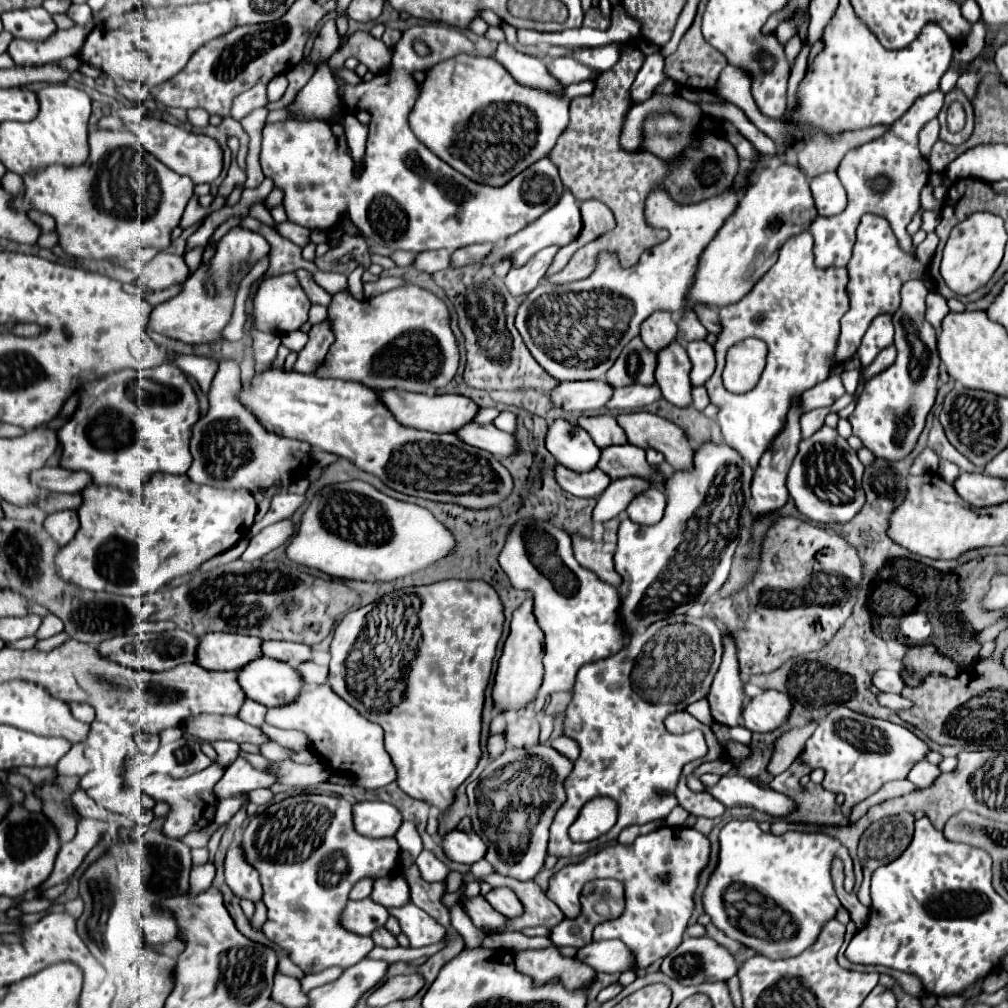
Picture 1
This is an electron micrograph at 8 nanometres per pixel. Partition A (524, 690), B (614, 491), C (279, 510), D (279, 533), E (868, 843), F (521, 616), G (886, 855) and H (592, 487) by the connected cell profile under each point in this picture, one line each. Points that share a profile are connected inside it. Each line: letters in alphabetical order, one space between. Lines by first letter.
A F
B
C
D
E G
H

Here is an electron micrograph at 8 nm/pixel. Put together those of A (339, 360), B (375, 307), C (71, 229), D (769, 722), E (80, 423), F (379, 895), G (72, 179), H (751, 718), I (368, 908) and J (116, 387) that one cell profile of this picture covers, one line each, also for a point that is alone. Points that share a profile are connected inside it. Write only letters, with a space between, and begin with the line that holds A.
A B
C G
D H
E J
F
I

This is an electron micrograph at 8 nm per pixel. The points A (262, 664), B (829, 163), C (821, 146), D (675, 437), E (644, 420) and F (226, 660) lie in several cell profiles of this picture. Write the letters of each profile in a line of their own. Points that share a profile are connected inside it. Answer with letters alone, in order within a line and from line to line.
A
B C
D E
F

